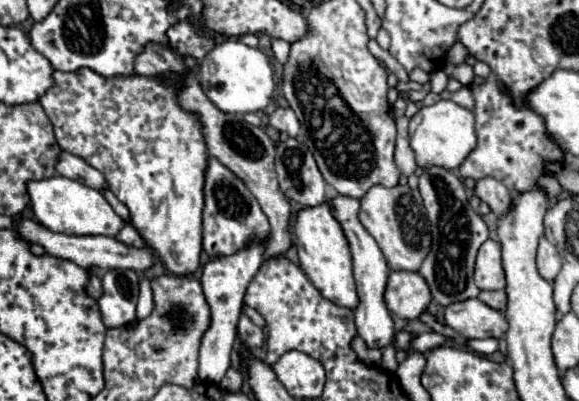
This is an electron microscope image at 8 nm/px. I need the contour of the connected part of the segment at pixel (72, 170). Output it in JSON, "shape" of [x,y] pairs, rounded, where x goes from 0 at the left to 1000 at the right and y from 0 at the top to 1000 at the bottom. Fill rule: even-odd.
{"shape":[[[105,379],[102,389],[102,409],[98,409],[98,429],[112,444],[123,444],[123,449],[133,449],[154,469],[164,469],[164,474],[181,474],[185,469],[185,454],[181,454],[181,439],[164,424],[161,414],[154,414],[147,399],[119,384],[119,379]]]}

